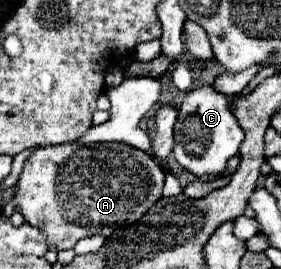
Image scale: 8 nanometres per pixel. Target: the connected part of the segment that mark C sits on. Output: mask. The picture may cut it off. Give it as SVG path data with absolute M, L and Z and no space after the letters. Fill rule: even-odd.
M202 86L186 92L176 126L174 126L174 158L178 164L198 176L200 180L212 182L226 170L226 162L238 154L238 148L244 140L244 130L240 128L238 120L234 118L234 104L236 96L226 96L216 92L212 86Z

